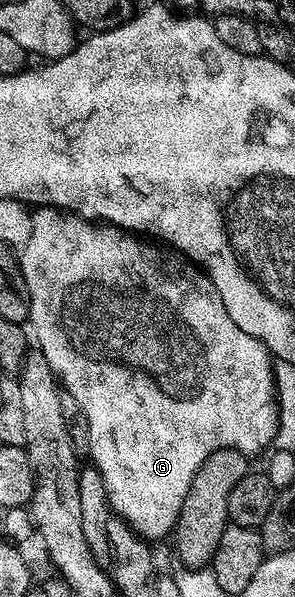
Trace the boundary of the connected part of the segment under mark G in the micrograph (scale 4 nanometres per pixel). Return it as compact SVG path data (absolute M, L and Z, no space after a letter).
M42 206L32 211L33 227L27 244L20 251L21 271L27 280L31 308L28 325L33 326L33 334L37 337L36 349L47 356L47 364L51 364L58 383L64 393L73 397L76 409L87 416L89 425L88 457L92 465L103 476L105 491L113 511L132 526L133 530L146 540L165 538L174 533L177 517L181 515L183 500L191 488L191 480L195 480L195 472L211 456L211 452L231 448L240 454L254 456L264 455L274 445L277 437L277 388L273 381L273 363L268 348L255 336L247 336L231 316L227 316L227 308L223 308L223 300L215 288L215 284L205 275L204 270L186 260L180 253L166 248L164 245L152 246L152 241L138 236L118 226L88 222L78 214L64 210L54 210L51 206Z

